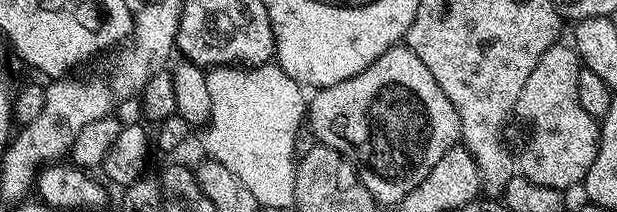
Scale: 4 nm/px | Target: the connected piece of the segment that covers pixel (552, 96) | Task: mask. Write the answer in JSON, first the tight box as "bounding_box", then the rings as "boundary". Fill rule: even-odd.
{"bounding_box":[514,44,600,191],"boundary":[[[556,44],[549,47],[545,52],[545,56],[541,56],[541,60],[537,64],[537,68],[533,68],[533,72],[529,72],[529,80],[525,80],[525,88],[521,88],[521,96],[517,96],[517,104],[515,105],[514,117],[524,118],[529,125],[532,126],[531,135],[527,138],[527,143],[523,146],[523,151],[517,154],[517,173],[525,180],[533,180],[533,184],[545,184],[545,188],[557,188],[558,190],[570,191],[570,186],[578,187],[586,178],[589,168],[593,168],[593,160],[599,154],[599,132],[600,123],[593,116],[589,116],[589,112],[585,112],[585,108],[581,108],[581,100],[577,100],[577,80],[579,79],[579,71],[581,63],[579,55],[575,53],[570,45]]]}

